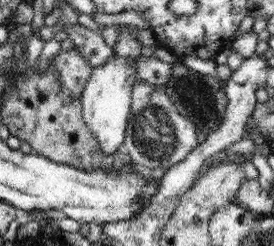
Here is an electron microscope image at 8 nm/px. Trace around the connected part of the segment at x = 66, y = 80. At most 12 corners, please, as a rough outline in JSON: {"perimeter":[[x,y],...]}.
{"perimeter":[[77,49],[53,61],[62,92],[80,98],[94,67]]}

